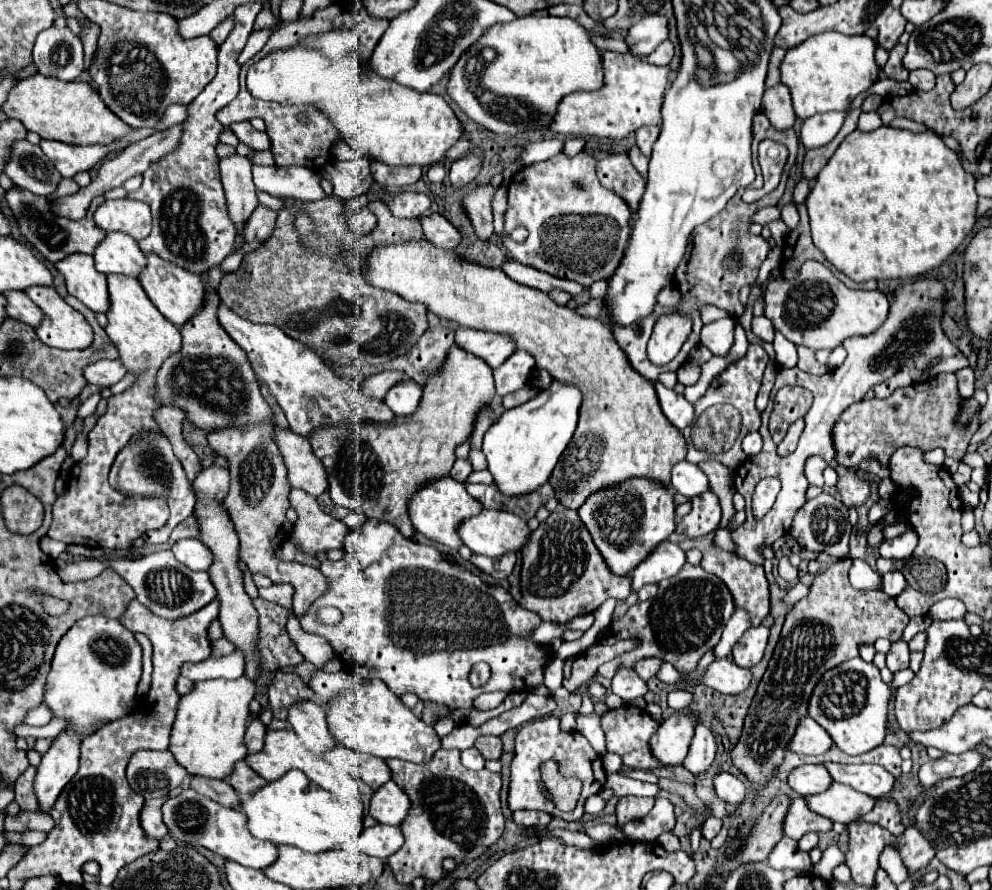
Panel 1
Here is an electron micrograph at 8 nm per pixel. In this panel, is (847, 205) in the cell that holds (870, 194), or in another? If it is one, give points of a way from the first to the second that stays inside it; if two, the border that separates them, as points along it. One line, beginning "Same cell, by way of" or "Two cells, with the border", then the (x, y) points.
Same cell, by way of (860, 201)

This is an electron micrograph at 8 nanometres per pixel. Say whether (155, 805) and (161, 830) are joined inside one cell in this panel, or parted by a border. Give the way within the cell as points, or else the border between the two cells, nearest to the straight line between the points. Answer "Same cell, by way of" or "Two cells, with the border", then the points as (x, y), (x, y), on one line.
Same cell, by way of (152, 831), (160, 831)

